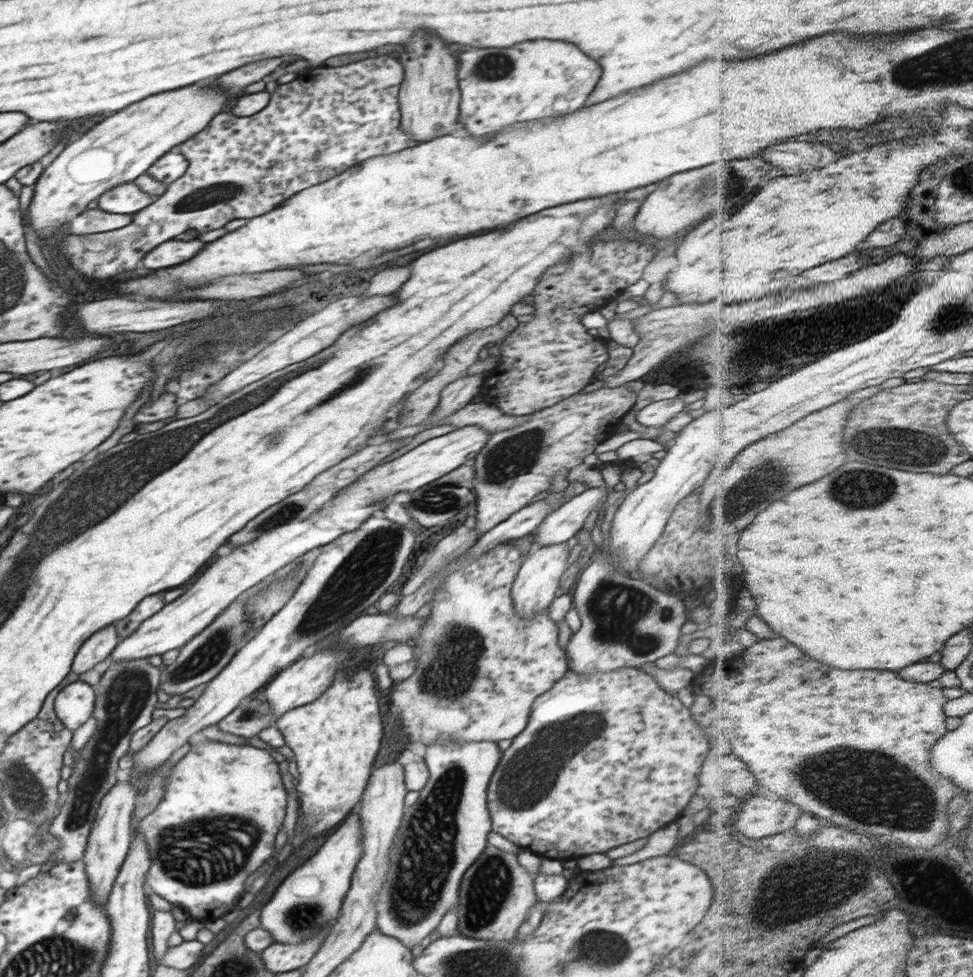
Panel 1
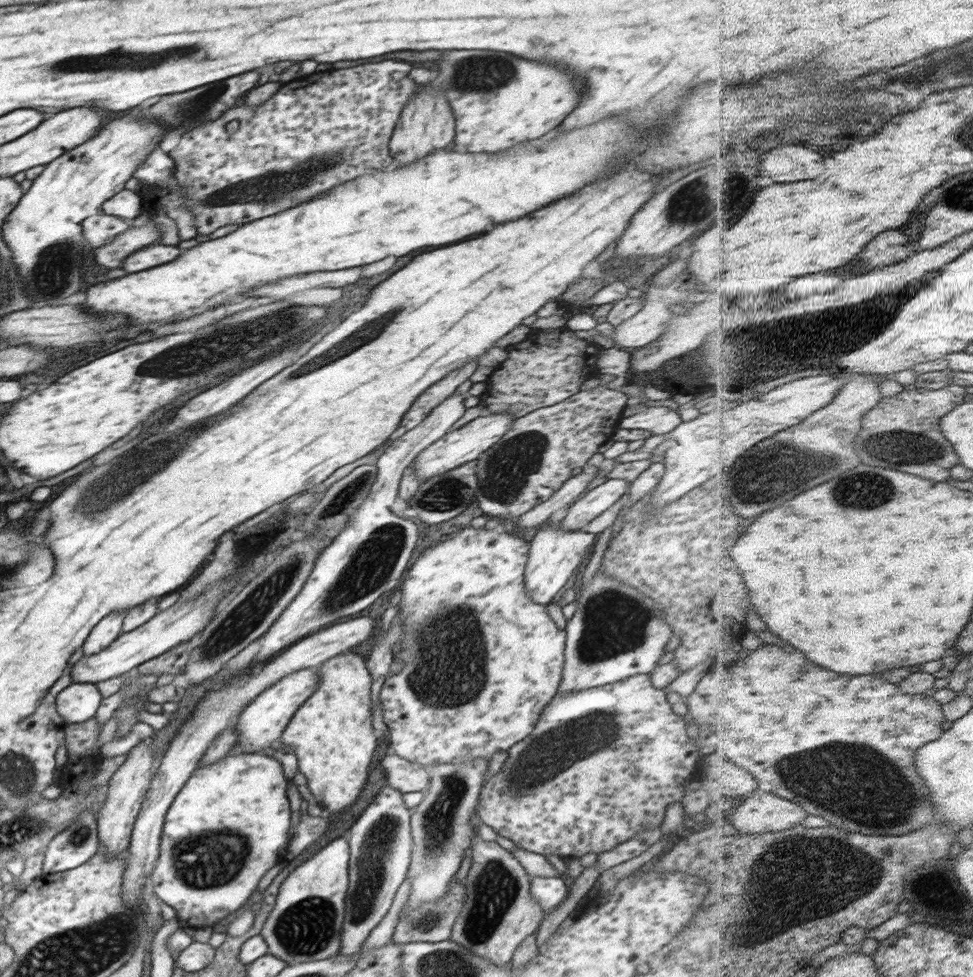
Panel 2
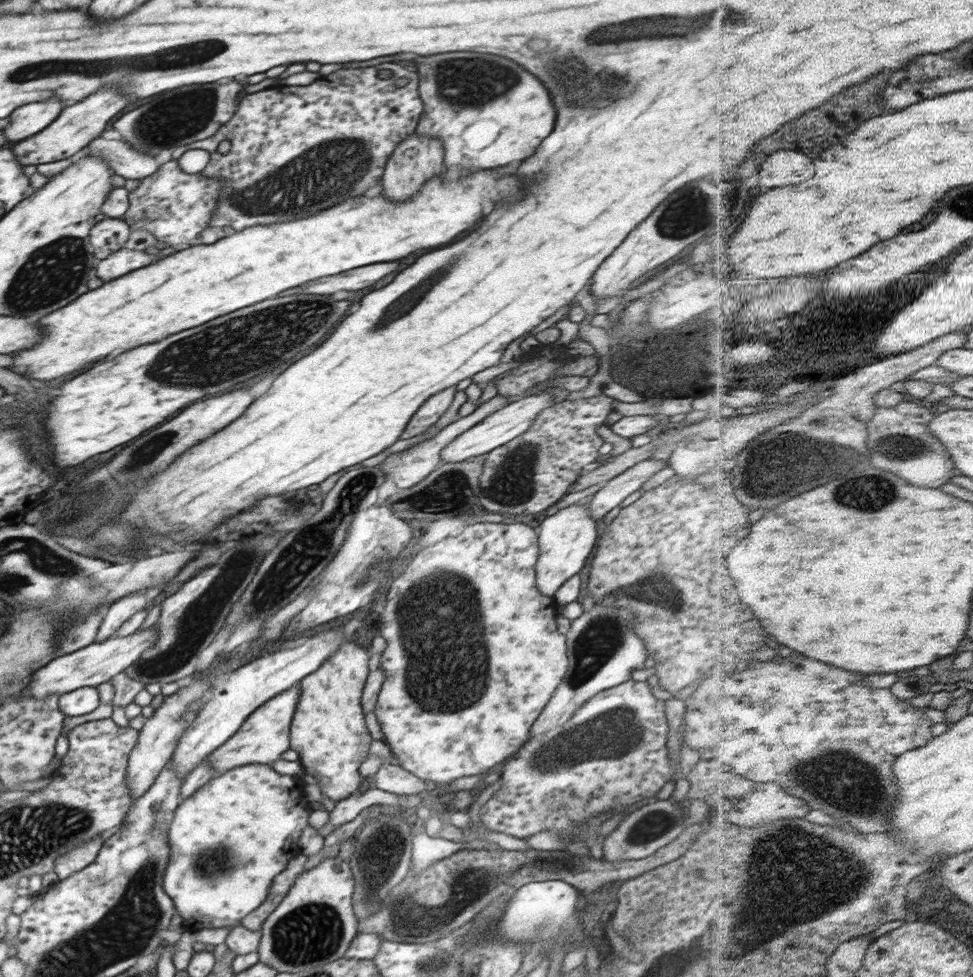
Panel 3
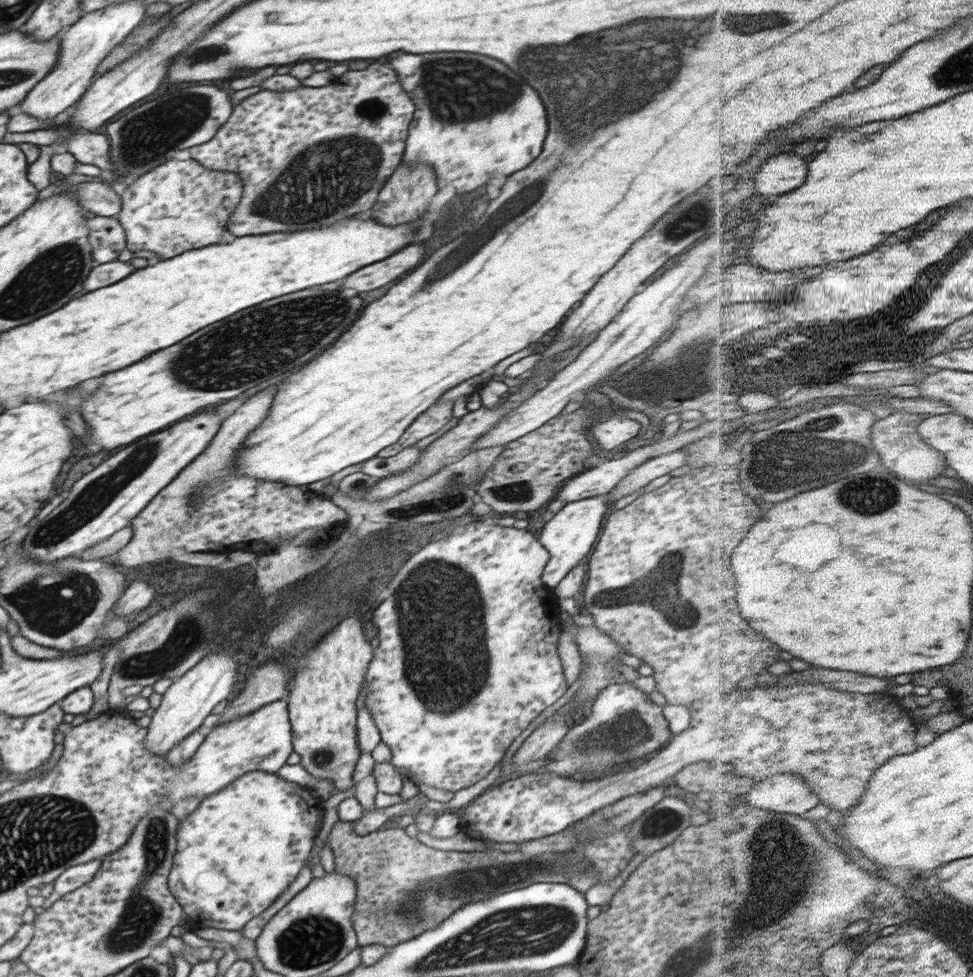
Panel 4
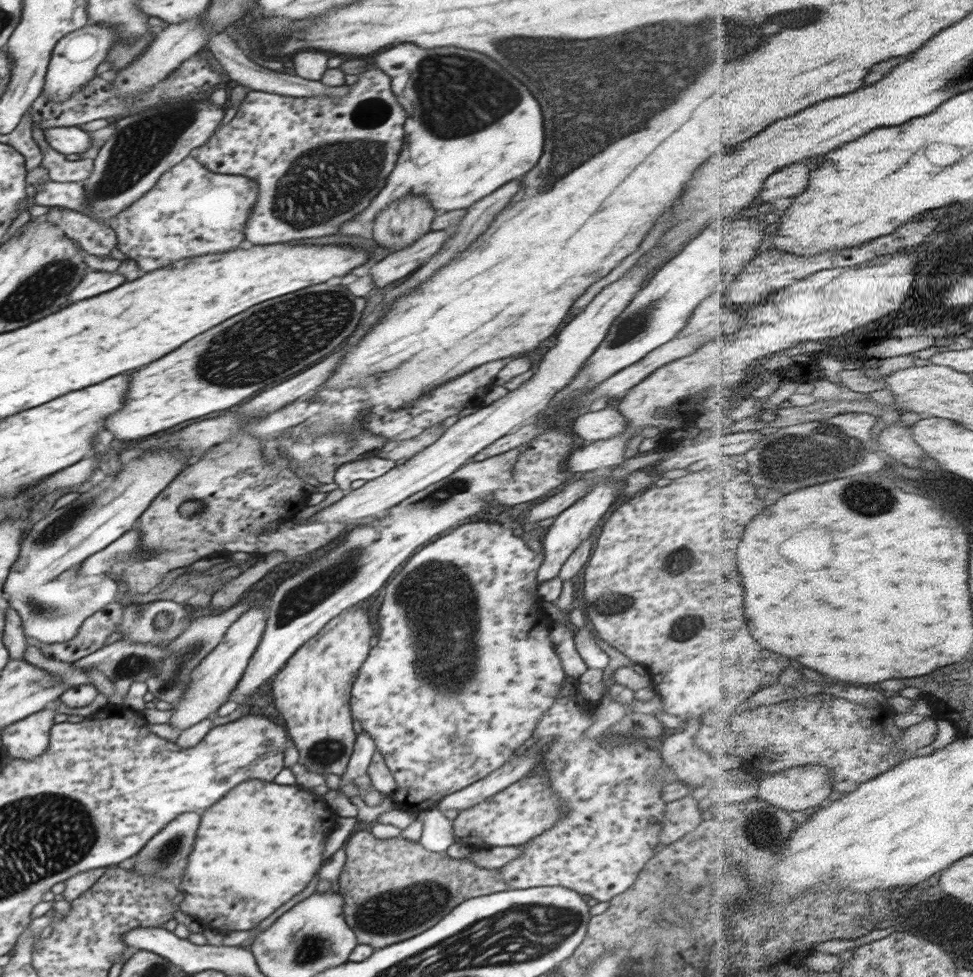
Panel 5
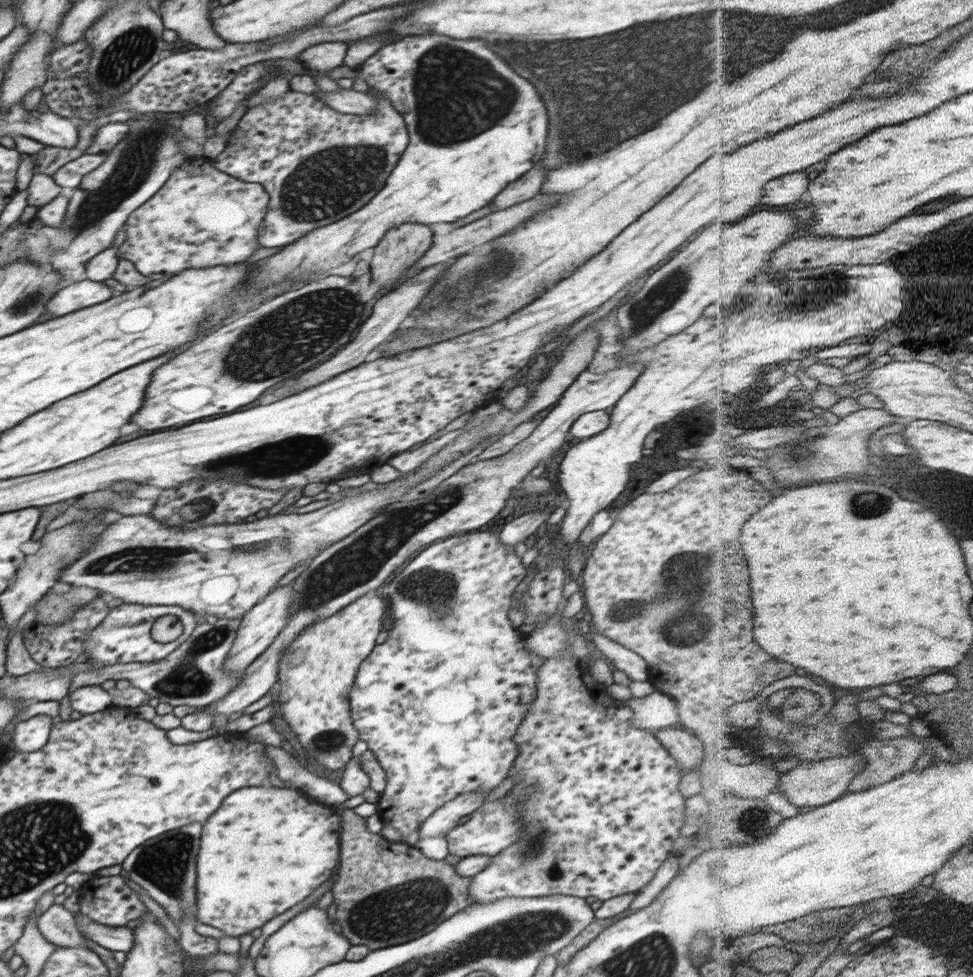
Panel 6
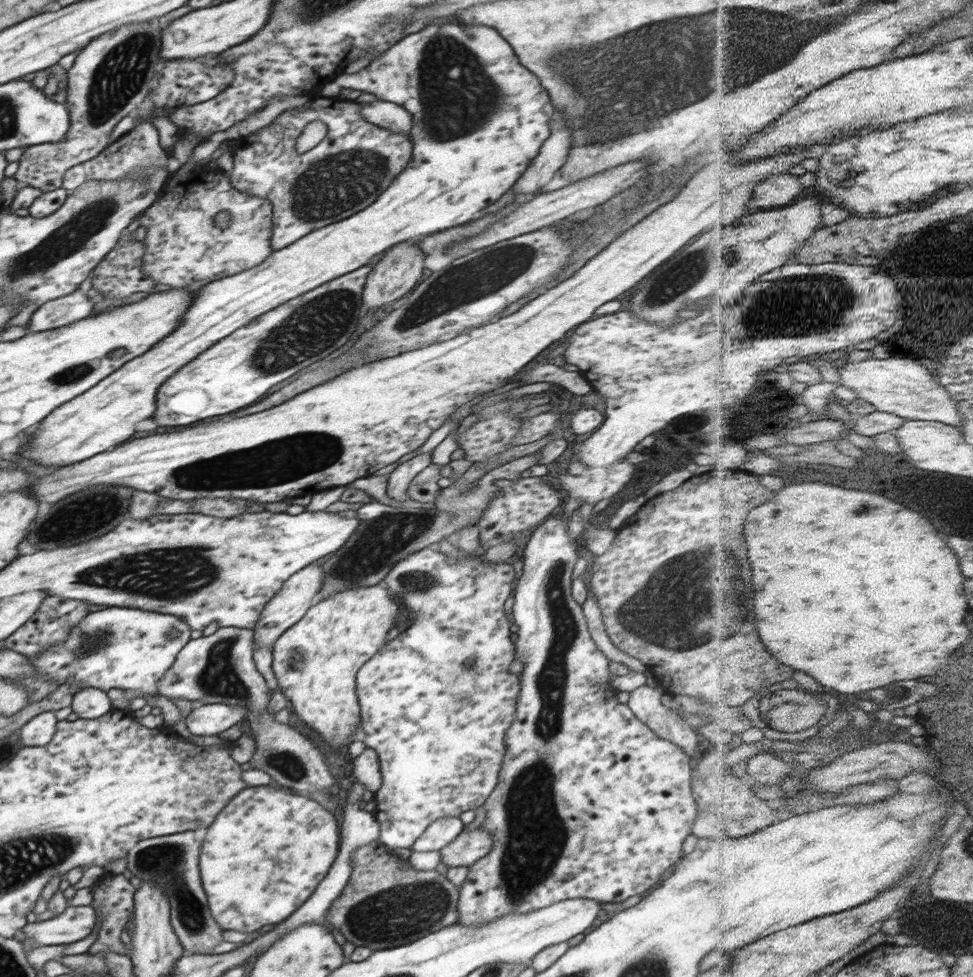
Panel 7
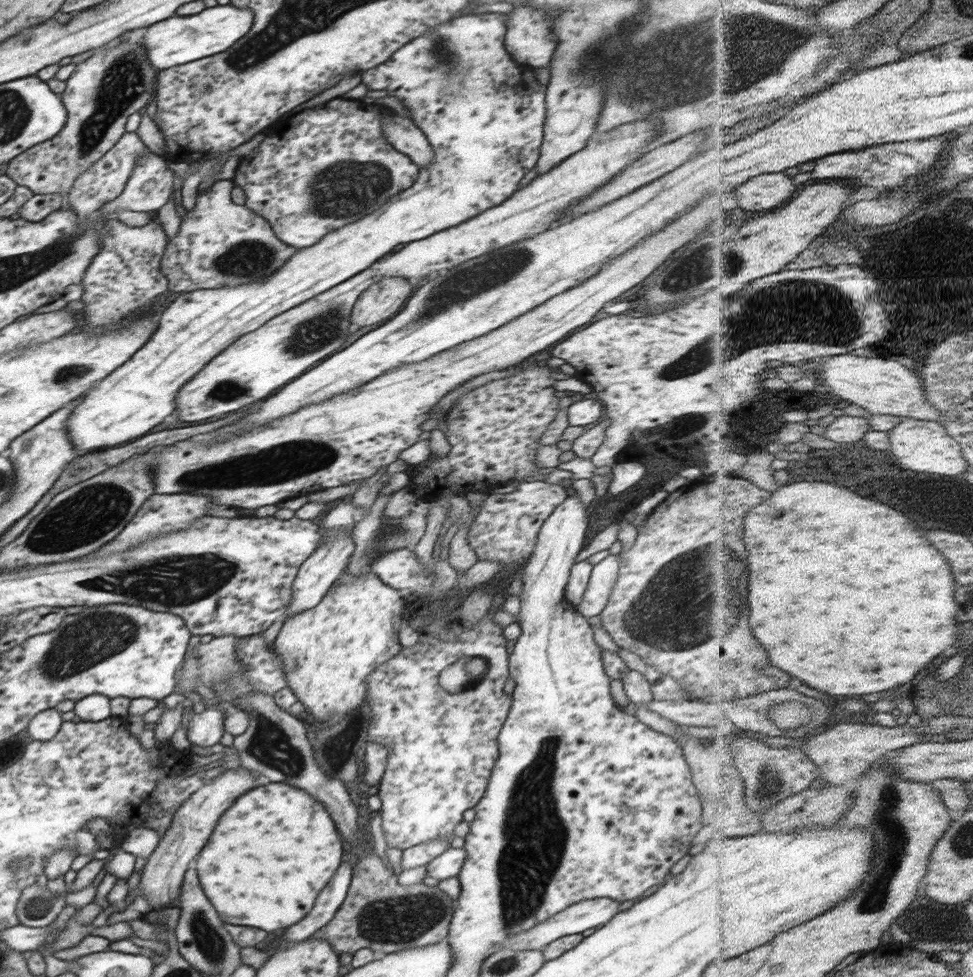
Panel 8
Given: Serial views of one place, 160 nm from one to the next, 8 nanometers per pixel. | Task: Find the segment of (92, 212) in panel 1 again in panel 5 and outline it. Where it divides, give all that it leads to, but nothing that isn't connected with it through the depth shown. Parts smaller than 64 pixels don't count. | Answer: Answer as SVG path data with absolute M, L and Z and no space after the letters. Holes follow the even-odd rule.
M50 207L45 219L76 240L90 256L112 258L110 252L117 248L115 230L106 221L62 207Z

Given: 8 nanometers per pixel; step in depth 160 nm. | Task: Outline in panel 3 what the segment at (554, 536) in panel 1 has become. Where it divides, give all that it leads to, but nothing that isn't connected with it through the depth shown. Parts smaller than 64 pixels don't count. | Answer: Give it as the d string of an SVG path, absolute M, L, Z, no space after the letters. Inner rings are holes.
M658 459L642 460L608 480L600 491L586 500L592 518L595 521L602 519L612 508L616 508L623 500L626 500L629 494L636 492L656 472L660 472L668 464L668 461Z

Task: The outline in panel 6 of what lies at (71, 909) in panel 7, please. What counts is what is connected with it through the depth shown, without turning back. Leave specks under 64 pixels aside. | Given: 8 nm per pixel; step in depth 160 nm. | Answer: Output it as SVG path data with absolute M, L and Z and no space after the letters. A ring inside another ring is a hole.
M82 913L77 914L77 928L83 936L111 951L121 950L127 953L134 944L133 930L126 927L107 927L94 922Z

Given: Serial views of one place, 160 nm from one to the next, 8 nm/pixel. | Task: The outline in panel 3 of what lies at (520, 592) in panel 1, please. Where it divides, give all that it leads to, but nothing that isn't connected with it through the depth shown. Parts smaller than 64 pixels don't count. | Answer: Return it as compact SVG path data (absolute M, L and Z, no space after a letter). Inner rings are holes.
M586 501L575 505L565 503L554 515L547 516L538 529L539 557L535 566L536 584L544 596L553 597L566 580L582 570L588 556L596 547L596 521L592 518Z

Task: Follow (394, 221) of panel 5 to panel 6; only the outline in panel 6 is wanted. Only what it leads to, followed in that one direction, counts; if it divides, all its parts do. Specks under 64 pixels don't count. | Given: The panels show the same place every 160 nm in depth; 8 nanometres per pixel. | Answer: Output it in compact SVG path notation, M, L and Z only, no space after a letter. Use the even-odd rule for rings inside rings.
M406 222L400 226L396 226L386 231L382 240L374 247L372 254L372 262L370 264L370 275L372 280L382 288L388 288L392 291L396 282L405 277L406 269L412 268L414 262L422 259L425 252L430 248L433 241L433 233L430 227L426 224L418 224L417 222Z

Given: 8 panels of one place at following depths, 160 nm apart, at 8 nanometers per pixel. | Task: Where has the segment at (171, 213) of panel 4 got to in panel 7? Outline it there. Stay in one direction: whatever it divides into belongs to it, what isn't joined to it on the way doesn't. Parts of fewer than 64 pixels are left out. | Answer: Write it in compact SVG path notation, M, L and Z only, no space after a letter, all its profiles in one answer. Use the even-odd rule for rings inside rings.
M199 165L184 177L174 172L157 199L146 210L140 219L139 231L145 244L142 272L154 279L156 284L168 285L172 289L192 286L192 290L196 290L198 286L204 287L215 280L235 276L262 265L274 250L271 247L273 208L270 200L240 192L222 170L214 170L211 165Z

